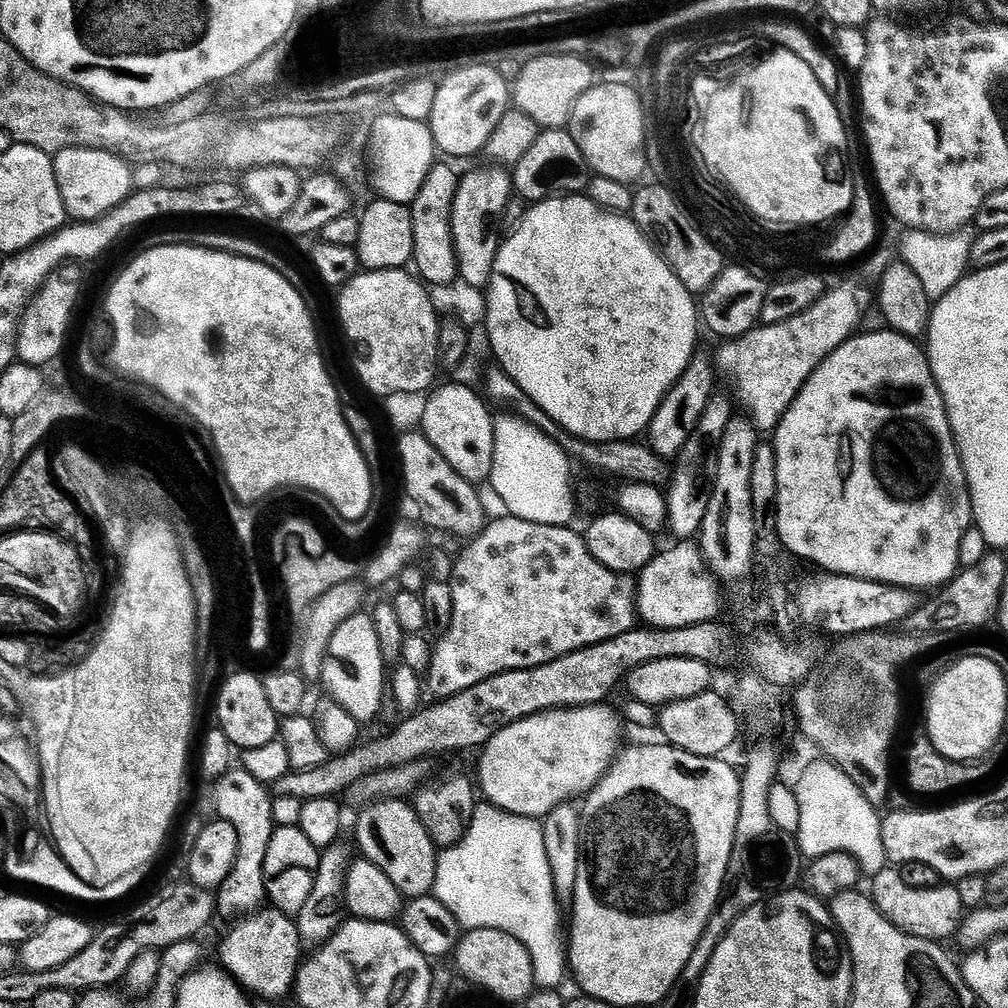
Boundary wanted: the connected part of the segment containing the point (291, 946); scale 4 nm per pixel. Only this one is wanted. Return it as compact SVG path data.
M261 910L253 915L245 916L239 922L233 924L236 925L229 930L228 937L220 944L221 961L219 960L219 963L224 971L229 976L233 976L237 984L253 997L258 996L256 998L261 1001L283 1001L283 996L287 992L289 995L293 991L296 974L299 972L302 963L302 955L300 956L302 941L295 919L287 916L285 912Z

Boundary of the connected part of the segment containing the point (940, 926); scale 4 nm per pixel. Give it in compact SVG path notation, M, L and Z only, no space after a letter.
M887 866L871 877L870 895L879 912L891 924L898 926L904 932L909 932L911 936L937 942L944 942L947 936L955 937L962 919L960 899L955 886L915 888L914 885L907 884L895 871L899 872L895 867Z

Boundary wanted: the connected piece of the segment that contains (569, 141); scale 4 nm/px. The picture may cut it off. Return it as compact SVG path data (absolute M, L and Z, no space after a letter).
M553 128L541 131L530 150L511 169L515 195L527 202L551 200L554 196L575 196L587 193L590 169L582 150L568 130Z

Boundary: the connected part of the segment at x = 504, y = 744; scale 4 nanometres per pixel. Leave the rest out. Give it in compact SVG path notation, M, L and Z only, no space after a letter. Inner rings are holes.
M603 703L598 704L587 704L582 708L551 708L548 712L534 713L532 716L522 718L518 722L514 722L510 726L500 728L488 739L488 743L484 745L482 751L479 753L480 756L480 784L478 780L478 788L482 793L484 791L483 799L494 805L495 808L501 808L506 810L510 814L518 814L519 816L531 816L533 818L543 818L552 812L559 806L559 804L567 804L573 798L581 792L581 794L587 793L592 787L601 780L605 774L608 773L609 768L612 767L618 753L621 751L622 743L620 744L620 724L622 720L619 715L616 716L611 712L610 709L604 708Z

